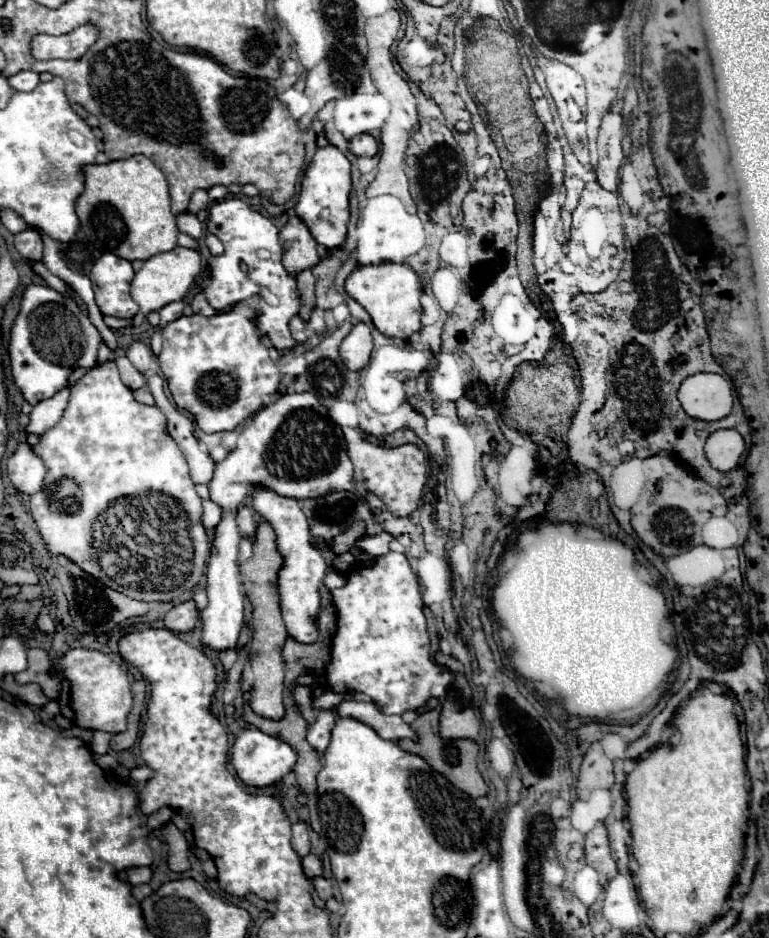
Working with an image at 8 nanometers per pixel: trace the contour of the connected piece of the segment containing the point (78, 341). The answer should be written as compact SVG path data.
M29 286L21 300L21 310L11 328L9 358L15 384L29 404L51 398L57 390L67 386L67 378L75 368L97 366L97 350L101 336L97 328L81 316L79 306L63 298L49 286Z

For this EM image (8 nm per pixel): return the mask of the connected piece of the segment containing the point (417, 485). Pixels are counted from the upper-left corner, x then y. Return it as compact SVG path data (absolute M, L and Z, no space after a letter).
M343 428L347 440L347 454L355 466L355 480L361 480L367 490L377 494L391 510L393 516L409 516L421 502L421 490L427 480L427 460L425 454L407 444L403 448L379 448L365 440L365 436L355 428Z

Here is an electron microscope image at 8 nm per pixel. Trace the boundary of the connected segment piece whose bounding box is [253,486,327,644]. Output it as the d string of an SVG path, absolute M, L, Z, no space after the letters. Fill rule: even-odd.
M255 488L253 492L253 510L259 512L277 532L277 546L283 552L285 564L279 572L279 594L281 594L281 612L287 626L287 634L303 644L317 640L317 612L319 612L319 584L325 576L327 564L319 550L311 546L311 532L307 518L303 516L295 498L279 496L267 488Z

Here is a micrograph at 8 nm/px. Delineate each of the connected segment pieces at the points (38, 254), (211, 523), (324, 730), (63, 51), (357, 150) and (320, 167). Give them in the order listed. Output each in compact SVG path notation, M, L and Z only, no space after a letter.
M25 230L21 234L15 234L15 250L31 262L39 262L43 258L43 242L41 236L33 230Z
M203 500L203 516L201 516L201 522L203 522L203 528L205 530L213 530L217 526L217 522L221 520L221 512L219 512L219 506L213 504L211 500Z
M317 710L315 714L317 714L317 722L309 728L307 742L309 742L319 754L323 754L325 748L327 748L327 744L329 744L329 738L331 738L335 712L333 712L333 710Z
M83 24L63 36L35 36L33 56L37 60L79 60L97 42L97 36L99 30L93 24Z
M359 134L349 142L349 152L355 156L375 156L379 152L379 142L371 134Z
M335 146L319 148L303 176L301 194L295 204L295 214L299 220L305 222L311 236L327 250L341 248L345 242L349 222L349 192L351 192L349 160Z

